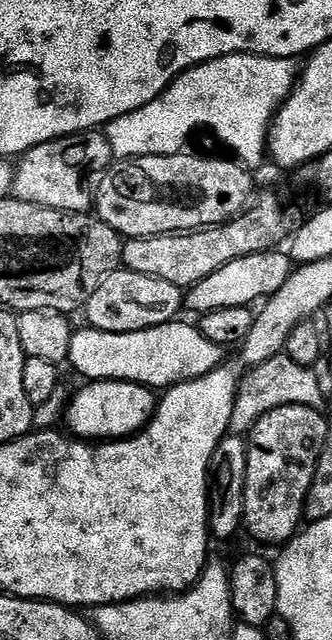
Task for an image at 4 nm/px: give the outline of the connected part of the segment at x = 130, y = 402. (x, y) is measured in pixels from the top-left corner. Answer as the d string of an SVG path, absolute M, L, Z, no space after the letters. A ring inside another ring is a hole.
M121 379L90 381L86 388L69 400L69 430L83 441L113 441L129 439L137 435L151 419L156 410L156 395L141 383L124 383Z

